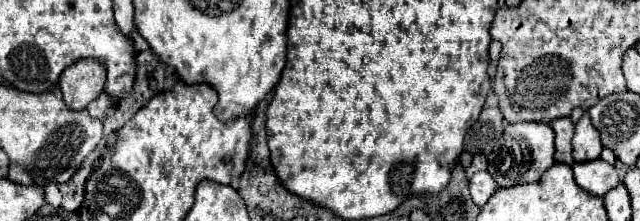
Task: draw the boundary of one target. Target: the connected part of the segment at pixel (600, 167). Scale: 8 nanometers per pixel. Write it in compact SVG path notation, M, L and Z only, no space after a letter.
M597 158L593 162L575 162L573 174L575 174L575 182L583 190L587 190L595 196L605 196L605 190L609 190L609 186L619 184L615 166L607 164L601 158Z

